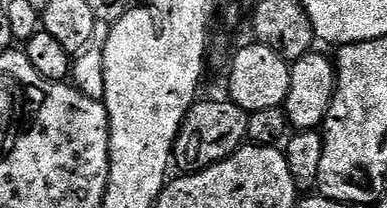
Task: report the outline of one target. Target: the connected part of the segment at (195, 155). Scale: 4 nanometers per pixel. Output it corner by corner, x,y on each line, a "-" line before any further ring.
199,100
185,114
184,124
177,133
173,146
173,164
180,173
197,173
215,163
229,158
241,148
248,137
247,124
250,113
239,108
232,100

